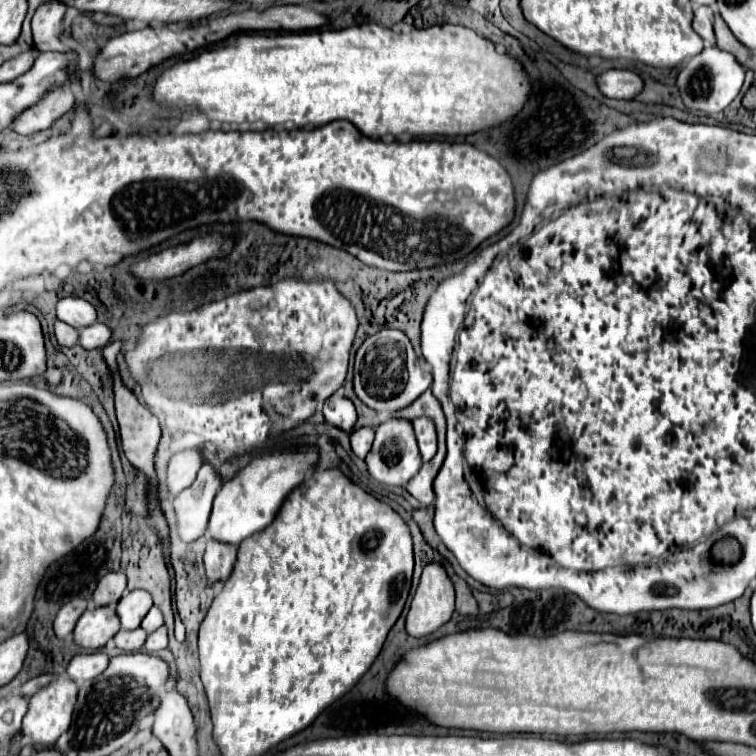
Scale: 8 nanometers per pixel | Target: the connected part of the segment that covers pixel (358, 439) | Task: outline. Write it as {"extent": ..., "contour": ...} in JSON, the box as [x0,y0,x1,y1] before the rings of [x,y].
{"extent":[351,427,373,459],"contour":[[[359,427],[357,431],[351,433],[351,447],[353,447],[353,453],[361,459],[365,459],[365,455],[369,453],[371,445],[373,445],[373,427]]]}

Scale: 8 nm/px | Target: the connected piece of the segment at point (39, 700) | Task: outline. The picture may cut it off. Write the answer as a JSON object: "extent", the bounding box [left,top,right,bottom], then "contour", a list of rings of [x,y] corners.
{"extent":[21,677,77,745],"contour":[[[57,677],[45,689],[37,691],[29,699],[29,713],[25,715],[21,729],[23,735],[31,737],[37,745],[53,745],[61,737],[61,733],[65,733],[71,725],[71,715],[77,703],[77,691],[77,683],[69,681],[69,677]]]}

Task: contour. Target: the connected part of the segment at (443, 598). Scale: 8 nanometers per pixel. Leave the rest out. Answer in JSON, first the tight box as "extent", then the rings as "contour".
{"extent":[407,563,455,637],"contour":[[[441,563],[423,567],[415,597],[407,613],[407,633],[425,637],[451,619],[455,611],[455,591]]]}

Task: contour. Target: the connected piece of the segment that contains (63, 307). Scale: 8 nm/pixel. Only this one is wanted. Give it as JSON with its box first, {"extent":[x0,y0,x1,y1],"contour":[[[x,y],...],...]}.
{"extent":[57,297,97,329],"contour":[[[65,297],[57,303],[57,319],[69,323],[75,329],[83,329],[97,321],[97,311],[85,299]]]}

